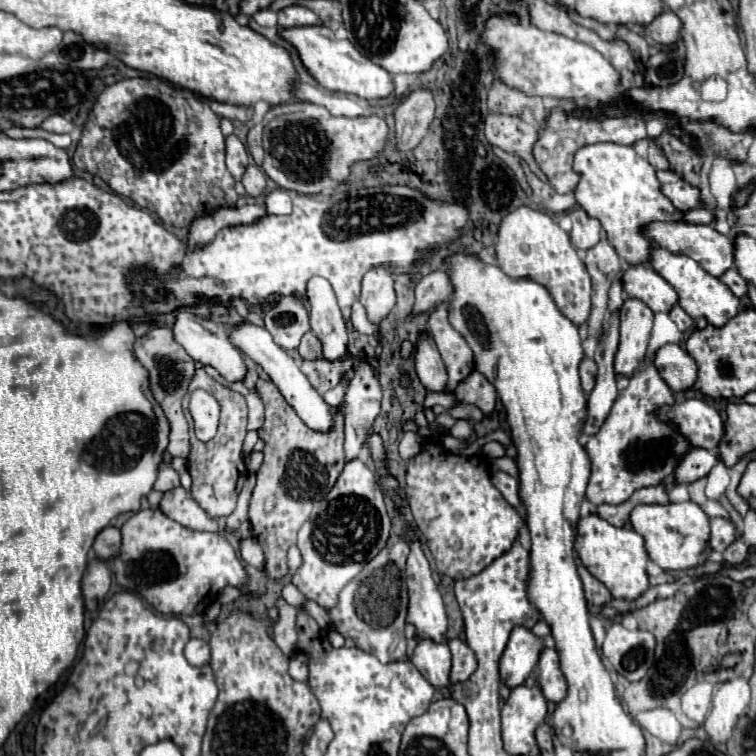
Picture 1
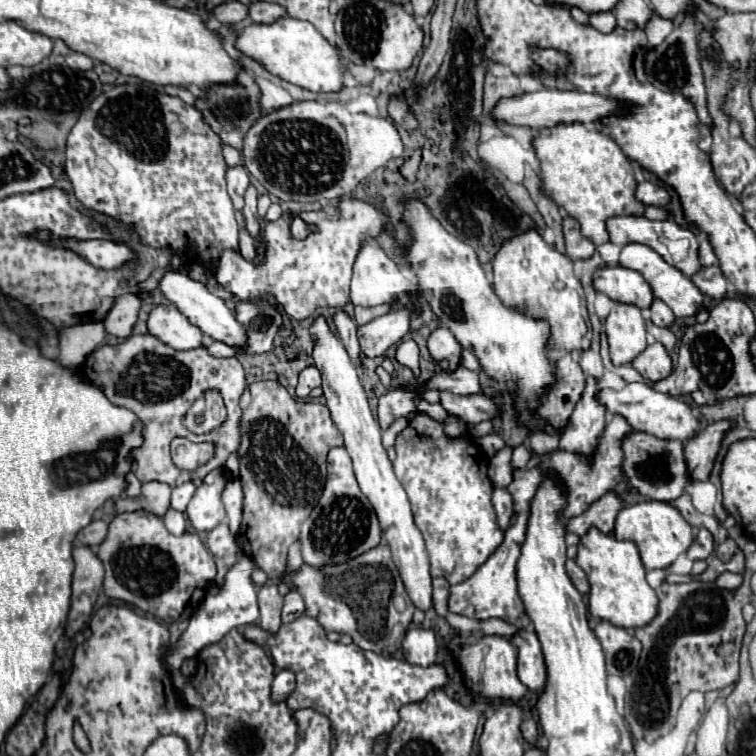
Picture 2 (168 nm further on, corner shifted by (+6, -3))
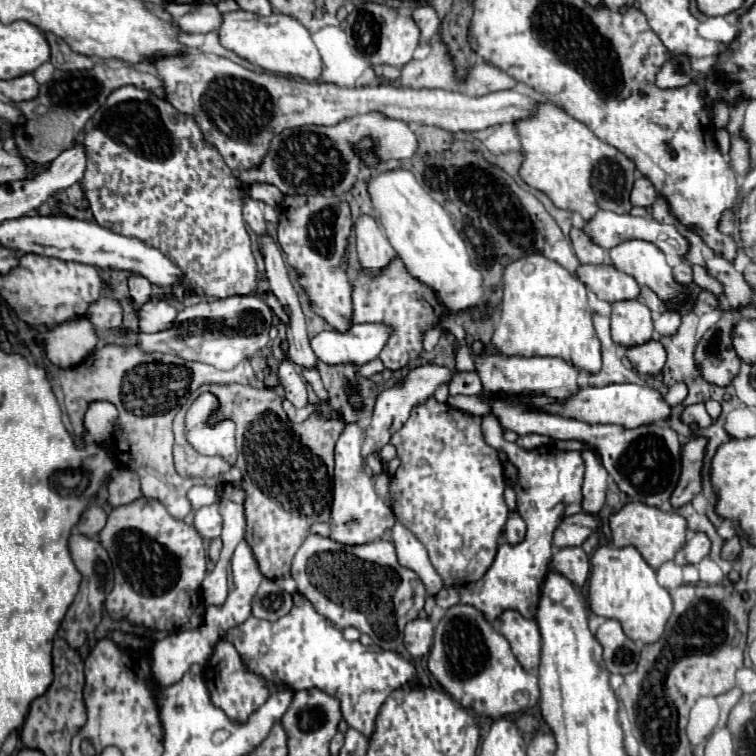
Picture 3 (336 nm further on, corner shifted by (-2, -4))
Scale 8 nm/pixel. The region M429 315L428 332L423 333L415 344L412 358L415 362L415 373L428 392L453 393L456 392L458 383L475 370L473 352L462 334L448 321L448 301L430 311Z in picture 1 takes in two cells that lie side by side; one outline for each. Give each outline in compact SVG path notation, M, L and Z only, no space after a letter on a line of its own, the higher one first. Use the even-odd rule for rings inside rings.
M448 301L430 311L427 331L437 346L448 373L447 392L456 392L462 382L475 370L472 349L448 321Z
M429 332L419 337L414 352L415 373L423 386L428 392L447 392L448 373Z

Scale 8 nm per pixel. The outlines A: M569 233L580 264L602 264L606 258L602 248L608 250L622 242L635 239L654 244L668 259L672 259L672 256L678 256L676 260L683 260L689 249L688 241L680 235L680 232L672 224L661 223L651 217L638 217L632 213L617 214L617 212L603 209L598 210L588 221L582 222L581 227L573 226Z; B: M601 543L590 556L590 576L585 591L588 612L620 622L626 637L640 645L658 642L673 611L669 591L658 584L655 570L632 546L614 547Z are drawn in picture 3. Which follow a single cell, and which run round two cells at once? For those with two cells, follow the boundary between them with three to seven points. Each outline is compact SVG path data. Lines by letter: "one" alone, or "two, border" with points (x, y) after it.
A: two, border (581, 226), (582, 230), (596, 244), (602, 247)
B: one

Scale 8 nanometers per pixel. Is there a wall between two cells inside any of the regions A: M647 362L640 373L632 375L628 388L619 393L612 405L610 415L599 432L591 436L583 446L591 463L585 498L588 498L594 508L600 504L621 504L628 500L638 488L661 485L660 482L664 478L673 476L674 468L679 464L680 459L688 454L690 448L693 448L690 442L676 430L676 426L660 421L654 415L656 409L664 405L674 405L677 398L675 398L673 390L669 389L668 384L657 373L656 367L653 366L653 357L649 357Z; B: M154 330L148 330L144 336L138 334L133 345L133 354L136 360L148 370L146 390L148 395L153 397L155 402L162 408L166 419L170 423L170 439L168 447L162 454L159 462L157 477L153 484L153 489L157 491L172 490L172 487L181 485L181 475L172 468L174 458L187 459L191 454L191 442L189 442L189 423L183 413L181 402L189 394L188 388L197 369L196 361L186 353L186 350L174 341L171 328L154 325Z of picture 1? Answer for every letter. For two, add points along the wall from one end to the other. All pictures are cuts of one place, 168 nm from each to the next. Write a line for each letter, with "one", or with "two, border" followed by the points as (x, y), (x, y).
A: one
B: one

